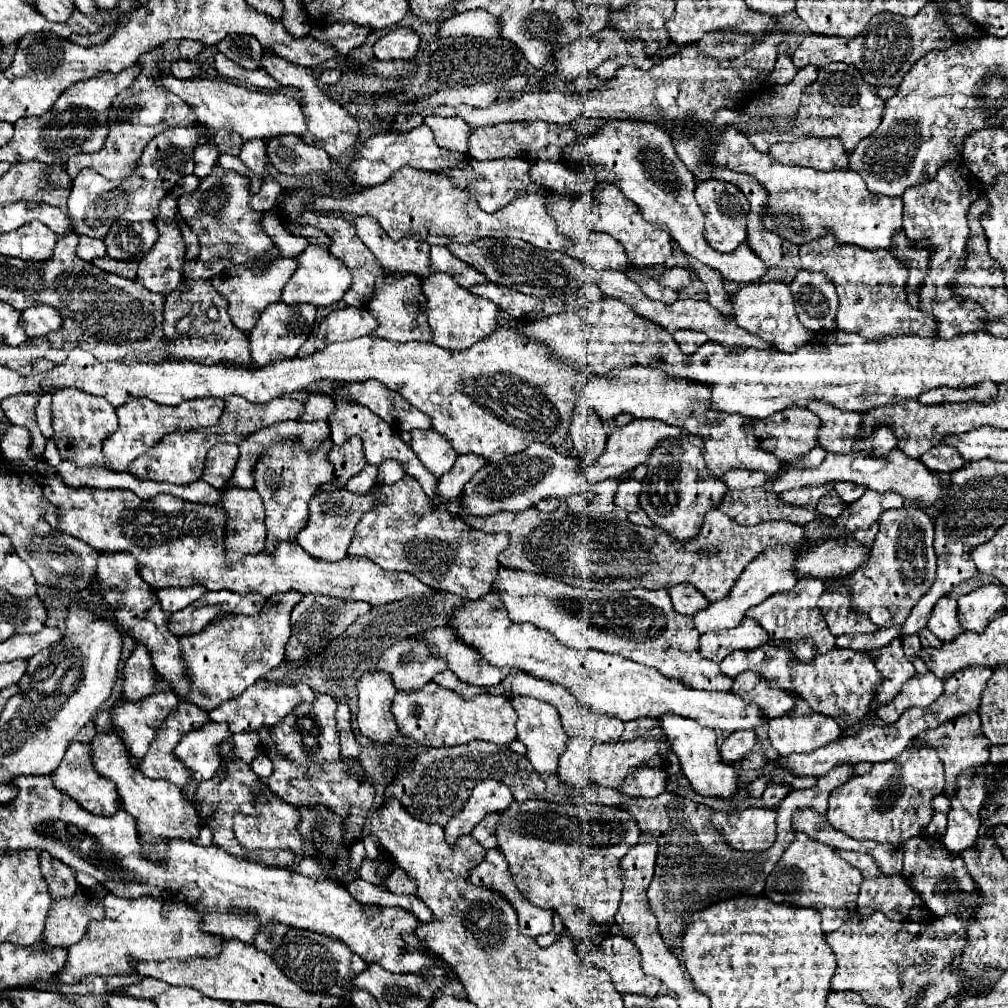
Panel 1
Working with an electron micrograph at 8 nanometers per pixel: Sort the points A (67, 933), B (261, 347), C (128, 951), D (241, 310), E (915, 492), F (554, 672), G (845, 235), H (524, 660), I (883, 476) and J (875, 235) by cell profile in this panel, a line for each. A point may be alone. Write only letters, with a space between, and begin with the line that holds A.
A
B
C
D
E I
F H
G J

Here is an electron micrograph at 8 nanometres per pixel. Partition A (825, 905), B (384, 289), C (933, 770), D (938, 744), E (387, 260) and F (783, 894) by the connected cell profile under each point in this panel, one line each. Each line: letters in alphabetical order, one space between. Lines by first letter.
A F
B
C
D
E

